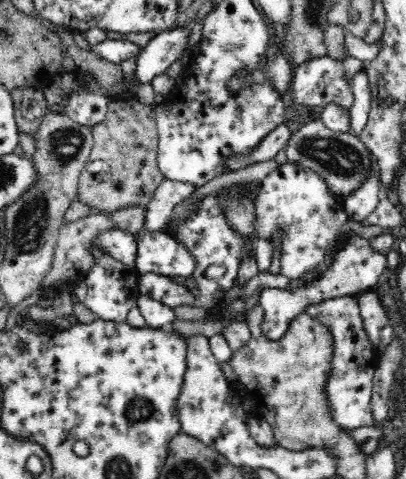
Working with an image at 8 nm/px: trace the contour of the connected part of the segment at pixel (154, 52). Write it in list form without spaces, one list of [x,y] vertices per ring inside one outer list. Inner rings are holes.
[[[186,26],[157,32],[136,58],[135,84],[149,84],[183,56],[190,31]]]

